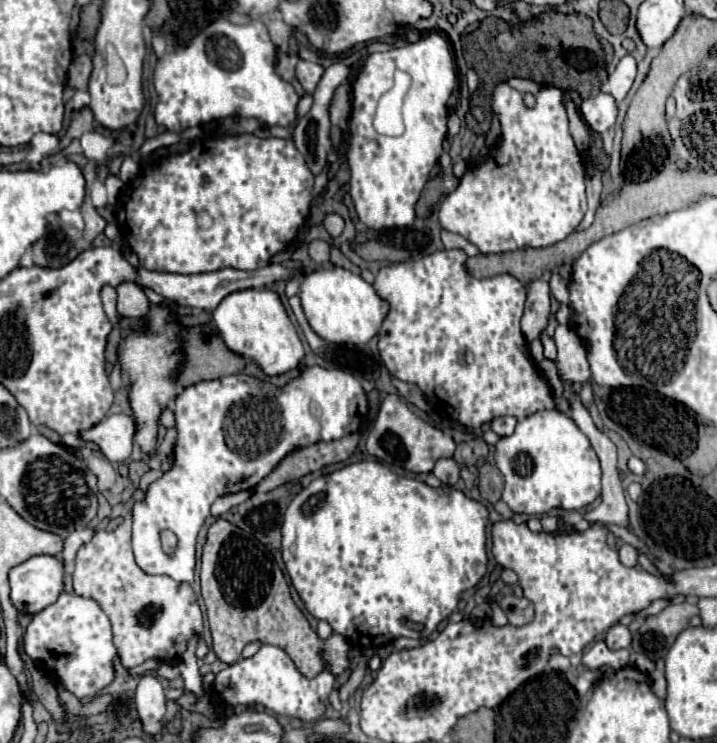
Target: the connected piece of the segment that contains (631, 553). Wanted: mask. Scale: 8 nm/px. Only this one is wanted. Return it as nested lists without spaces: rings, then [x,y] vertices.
[[[622,544],[622,546],[618,548],[618,554],[620,554],[620,562],[622,562],[624,566],[636,566],[636,564],[638,564],[638,552],[636,552],[636,548],[632,548],[630,544]]]

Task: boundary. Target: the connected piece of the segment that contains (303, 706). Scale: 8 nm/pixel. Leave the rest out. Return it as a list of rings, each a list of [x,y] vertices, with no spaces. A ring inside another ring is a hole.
[[[262,644],[262,648],[252,656],[244,658],[222,672],[216,674],[214,690],[220,694],[220,700],[228,706],[264,706],[276,716],[292,716],[302,722],[318,722],[322,720],[328,704],[328,696],[334,686],[334,676],[324,670],[314,678],[302,676],[290,656],[270,644]]]

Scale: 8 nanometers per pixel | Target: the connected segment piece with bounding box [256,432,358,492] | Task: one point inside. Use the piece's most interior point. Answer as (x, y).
(301, 462)

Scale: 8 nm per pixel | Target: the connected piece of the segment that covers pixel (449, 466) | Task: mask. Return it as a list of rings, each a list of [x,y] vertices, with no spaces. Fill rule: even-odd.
[[[440,458],[436,464],[434,464],[434,470],[432,474],[442,482],[442,484],[448,484],[448,486],[454,486],[460,478],[460,468],[458,464],[452,460],[452,458]]]

